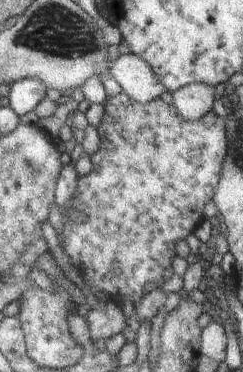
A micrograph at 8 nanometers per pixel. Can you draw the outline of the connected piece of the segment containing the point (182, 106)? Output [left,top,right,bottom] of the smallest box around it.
[171,82,215,122]

